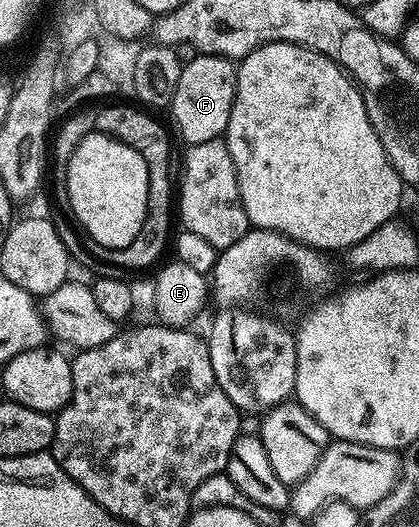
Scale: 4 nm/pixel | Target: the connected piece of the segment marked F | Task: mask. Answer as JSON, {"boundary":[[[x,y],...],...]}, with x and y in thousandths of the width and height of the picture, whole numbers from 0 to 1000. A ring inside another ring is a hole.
{"boundary":[[[480,102],[456,121],[434,129],[427,156],[408,195],[413,231],[442,273],[484,273],[484,266],[530,260],[551,228],[551,205],[561,197],[566,125],[558,112],[527,110],[518,102]]]}

